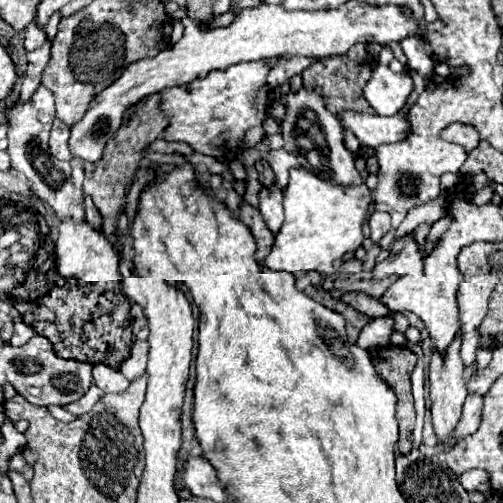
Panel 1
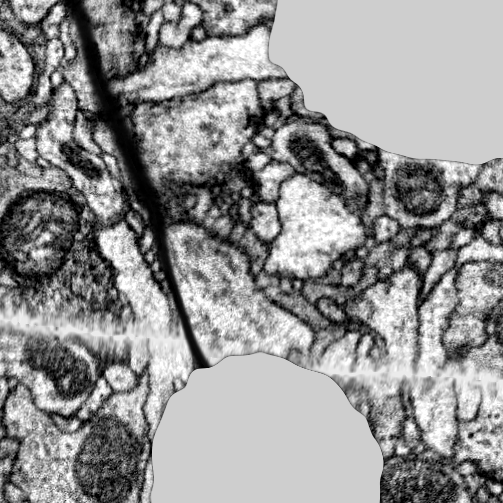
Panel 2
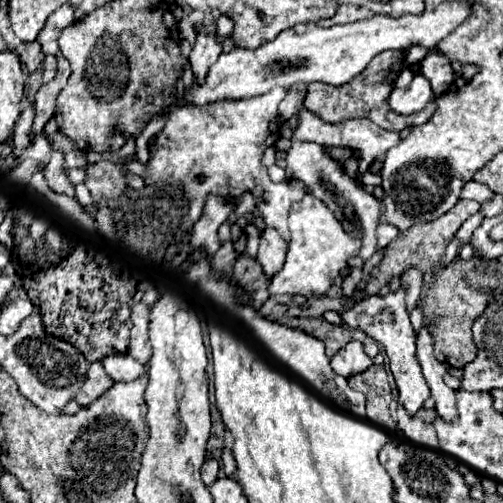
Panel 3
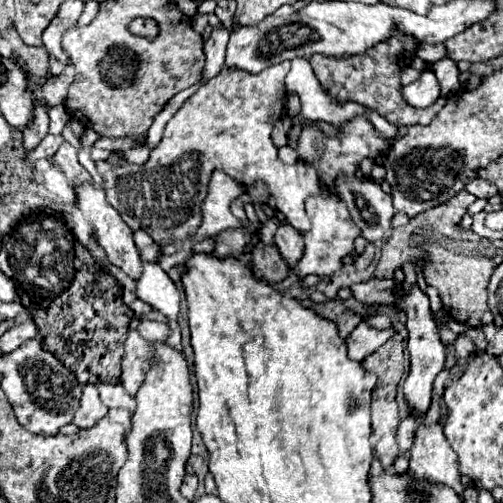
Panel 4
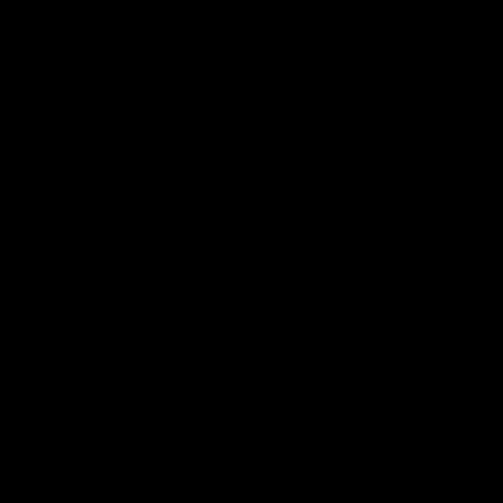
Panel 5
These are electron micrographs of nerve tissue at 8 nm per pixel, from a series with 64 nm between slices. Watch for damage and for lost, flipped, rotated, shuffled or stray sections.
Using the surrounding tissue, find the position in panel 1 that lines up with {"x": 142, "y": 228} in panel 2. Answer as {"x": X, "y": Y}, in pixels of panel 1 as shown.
{"x": 111, "y": 234}

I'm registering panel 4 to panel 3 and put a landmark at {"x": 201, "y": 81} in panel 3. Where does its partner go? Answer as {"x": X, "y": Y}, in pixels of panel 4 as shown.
{"x": 218, "y": 62}

